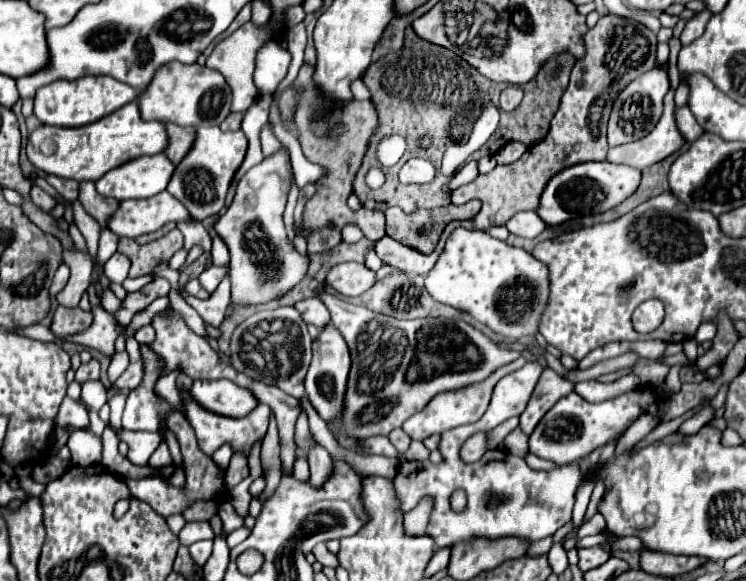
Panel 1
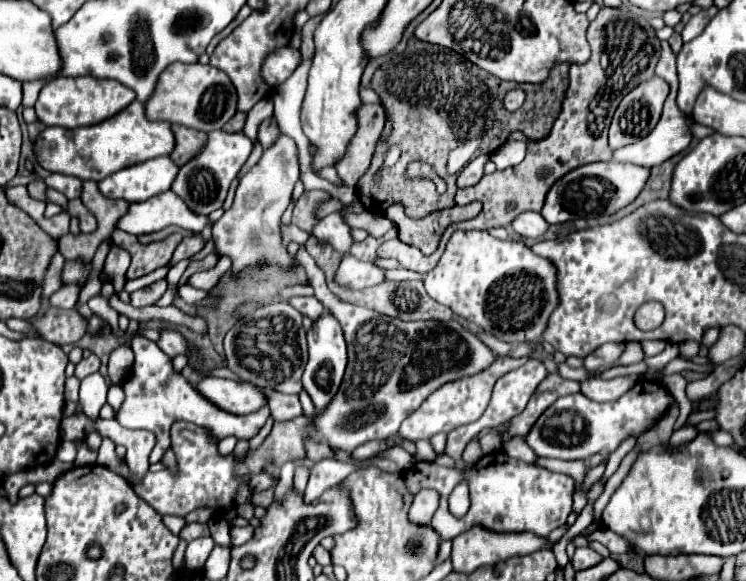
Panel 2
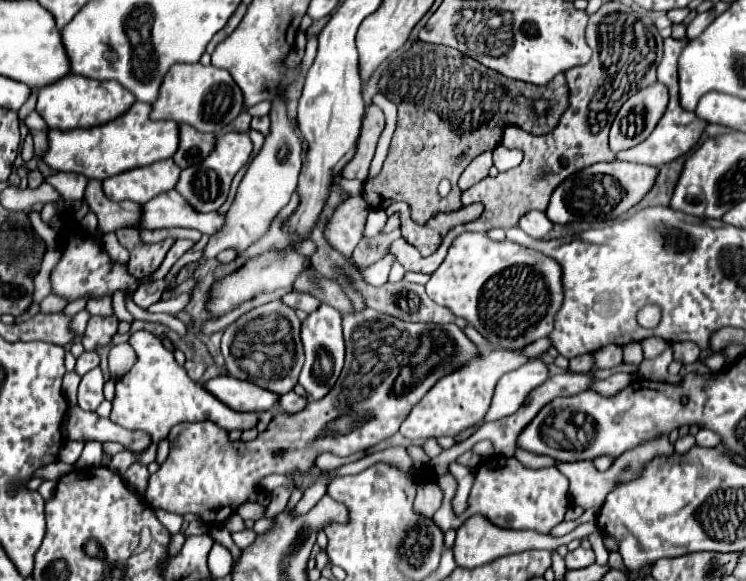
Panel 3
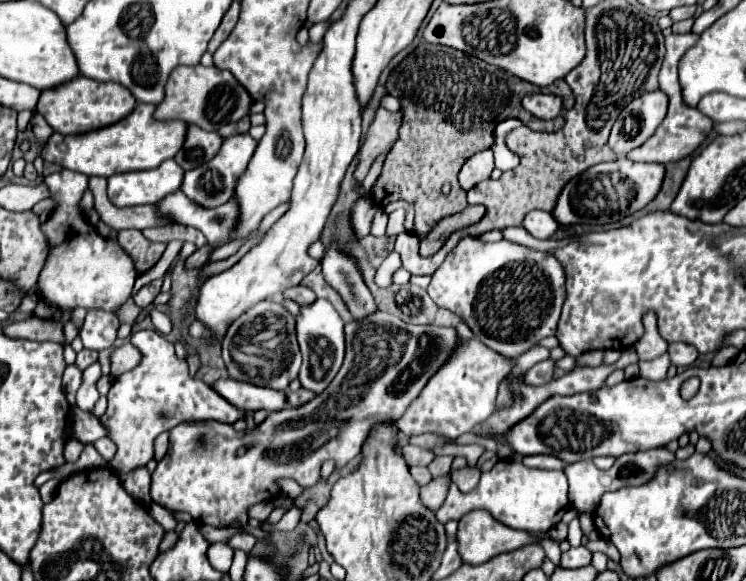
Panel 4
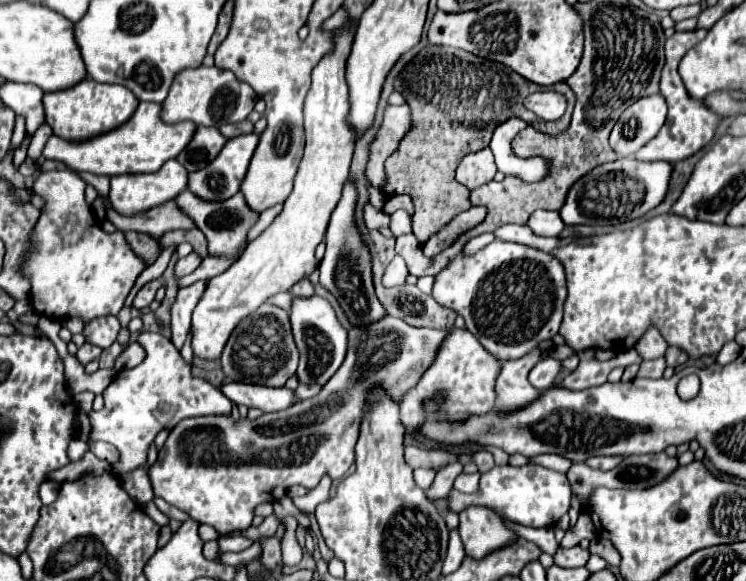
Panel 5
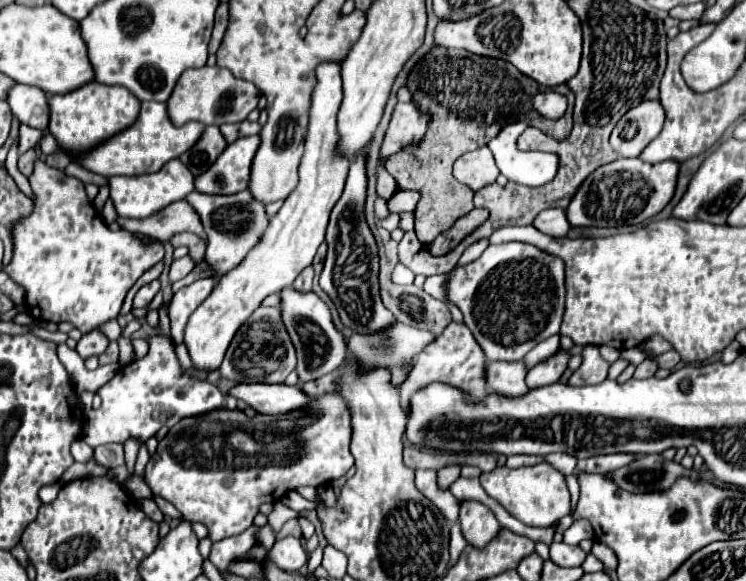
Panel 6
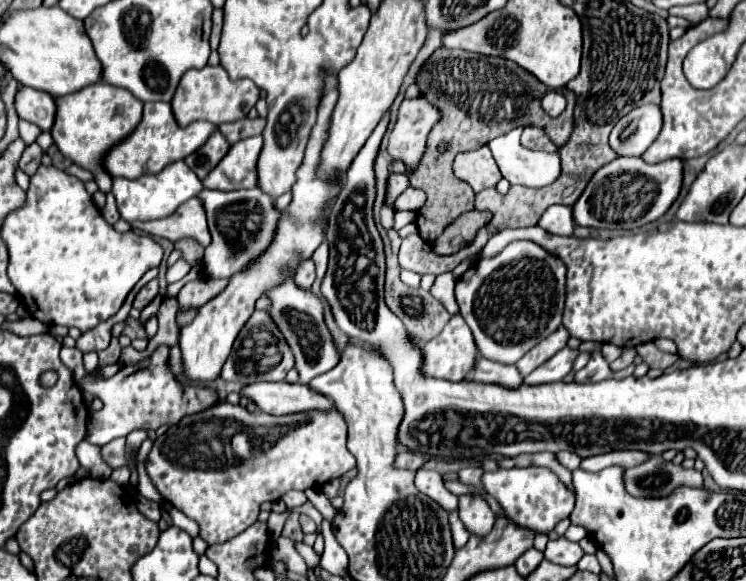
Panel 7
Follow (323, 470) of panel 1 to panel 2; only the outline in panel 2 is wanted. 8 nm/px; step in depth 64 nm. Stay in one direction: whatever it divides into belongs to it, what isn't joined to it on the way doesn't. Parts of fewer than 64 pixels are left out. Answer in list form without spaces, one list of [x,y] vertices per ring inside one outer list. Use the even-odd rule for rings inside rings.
[[[324,458],[324,460],[316,462],[310,470],[310,480],[308,480],[308,486],[306,486],[306,492],[304,492],[304,500],[306,502],[316,500],[326,488],[336,486],[346,476],[350,476],[354,470],[358,470],[358,468],[350,466],[350,464],[348,466],[340,464],[340,462],[330,460],[330,458]]]

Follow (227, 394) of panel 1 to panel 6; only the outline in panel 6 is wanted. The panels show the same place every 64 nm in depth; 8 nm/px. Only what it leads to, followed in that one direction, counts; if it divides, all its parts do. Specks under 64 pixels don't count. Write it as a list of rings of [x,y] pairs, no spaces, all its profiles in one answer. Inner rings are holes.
[[[236,384],[228,394],[246,402],[260,414],[284,414],[312,400],[300,386],[286,384]]]

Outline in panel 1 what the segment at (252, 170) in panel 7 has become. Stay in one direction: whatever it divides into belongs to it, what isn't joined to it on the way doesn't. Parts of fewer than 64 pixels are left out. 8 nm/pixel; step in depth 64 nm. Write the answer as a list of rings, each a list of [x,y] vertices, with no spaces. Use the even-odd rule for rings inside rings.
[[[218,126],[216,128],[196,128],[196,140],[188,156],[184,156],[180,164],[176,164],[172,180],[168,182],[166,190],[184,204],[184,208],[190,212],[192,218],[204,220],[208,216],[218,214],[224,206],[226,190],[234,178],[234,172],[240,168],[246,156],[246,148],[248,148],[248,140],[242,130],[224,132]]]

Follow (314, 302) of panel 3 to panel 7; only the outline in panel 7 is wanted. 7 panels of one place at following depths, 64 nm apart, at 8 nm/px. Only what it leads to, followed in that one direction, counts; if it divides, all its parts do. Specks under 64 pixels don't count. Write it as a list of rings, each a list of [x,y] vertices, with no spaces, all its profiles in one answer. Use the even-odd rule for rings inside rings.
[[[304,260],[304,262],[300,264],[300,268],[298,268],[296,276],[294,276],[294,282],[296,282],[300,288],[304,288],[304,290],[310,290],[310,286],[312,286],[314,278],[316,278],[314,262],[312,262],[312,260]]]

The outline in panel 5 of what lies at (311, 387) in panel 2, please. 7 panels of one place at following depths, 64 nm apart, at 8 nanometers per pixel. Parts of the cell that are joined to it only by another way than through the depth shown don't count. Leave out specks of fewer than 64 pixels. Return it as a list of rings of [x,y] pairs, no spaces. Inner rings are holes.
[[[320,296],[312,298],[296,298],[290,310],[290,322],[292,322],[292,332],[294,340],[300,352],[300,366],[296,376],[300,378],[302,384],[320,384],[324,386],[334,372],[340,368],[346,356],[346,330],[336,318],[334,308],[330,306],[328,300]]]

